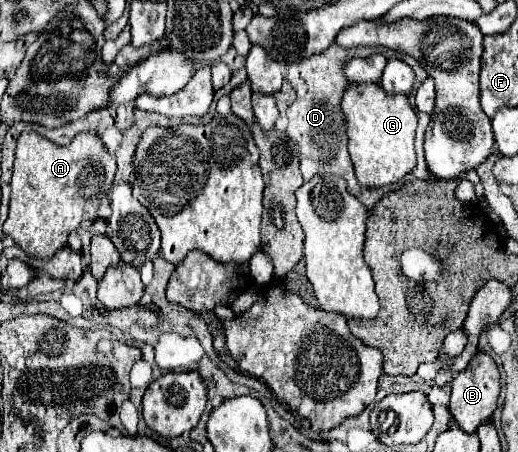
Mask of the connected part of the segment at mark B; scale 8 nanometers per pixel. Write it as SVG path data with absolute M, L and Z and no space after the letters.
M474 354L468 368L456 374L452 380L452 396L448 406L450 414L466 434L474 434L480 424L492 420L498 394L500 394L500 374L496 362L488 354Z

